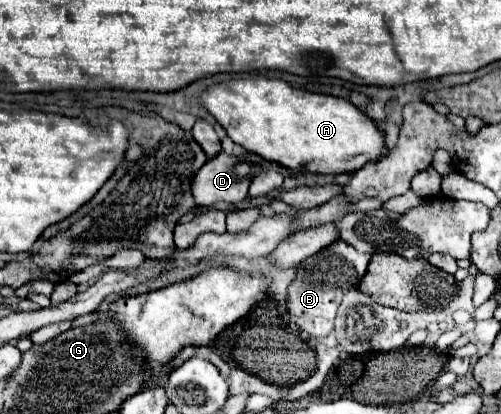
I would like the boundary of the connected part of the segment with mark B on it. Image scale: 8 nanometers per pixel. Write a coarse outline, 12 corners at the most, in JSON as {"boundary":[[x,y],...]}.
{"boundary":[[344,240],[306,258],[288,288],[292,328],[326,338],[372,254]]}

